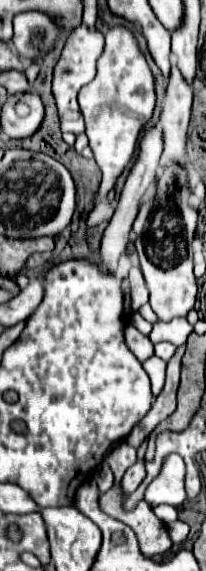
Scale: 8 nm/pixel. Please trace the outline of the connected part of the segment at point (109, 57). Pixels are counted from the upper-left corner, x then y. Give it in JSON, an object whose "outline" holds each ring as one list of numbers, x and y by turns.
{"outline":[[112,27,106,31,106,45,98,59,98,73,90,83,96,83,96,87,92,87,90,93,88,89,82,95,78,93,78,103,86,121,86,135,94,159,102,169,102,180,95,195,98,203,112,189,116,177,130,165,140,129,152,117,156,103,154,77,134,35,126,27]]}

